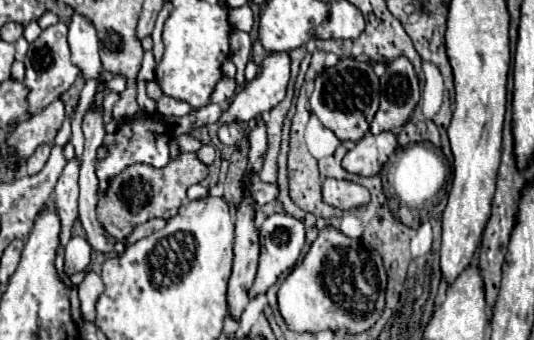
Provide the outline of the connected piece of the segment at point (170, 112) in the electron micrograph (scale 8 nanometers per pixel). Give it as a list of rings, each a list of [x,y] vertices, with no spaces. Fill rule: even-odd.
[[[161,96],[159,102],[157,102],[157,112],[161,116],[185,116],[187,112],[191,112],[193,108],[187,104],[187,102],[181,102],[177,98],[171,98],[171,96]]]

